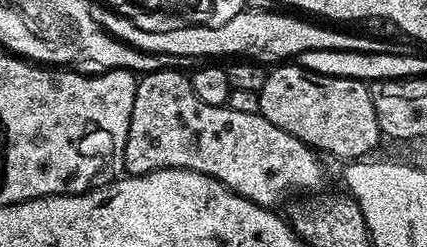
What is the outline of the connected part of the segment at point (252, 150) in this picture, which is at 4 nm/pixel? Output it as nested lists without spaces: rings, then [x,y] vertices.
[[[180,70],[150,71],[138,78],[125,142],[125,171],[130,175],[146,175],[159,169],[191,169],[215,177],[261,207],[273,209],[288,191],[313,191],[324,181],[325,171],[317,158],[314,148],[299,141],[299,137],[291,137],[291,133],[279,129],[279,125],[271,125],[271,121],[259,113],[235,113],[228,105],[216,107],[199,101],[192,78]]]

